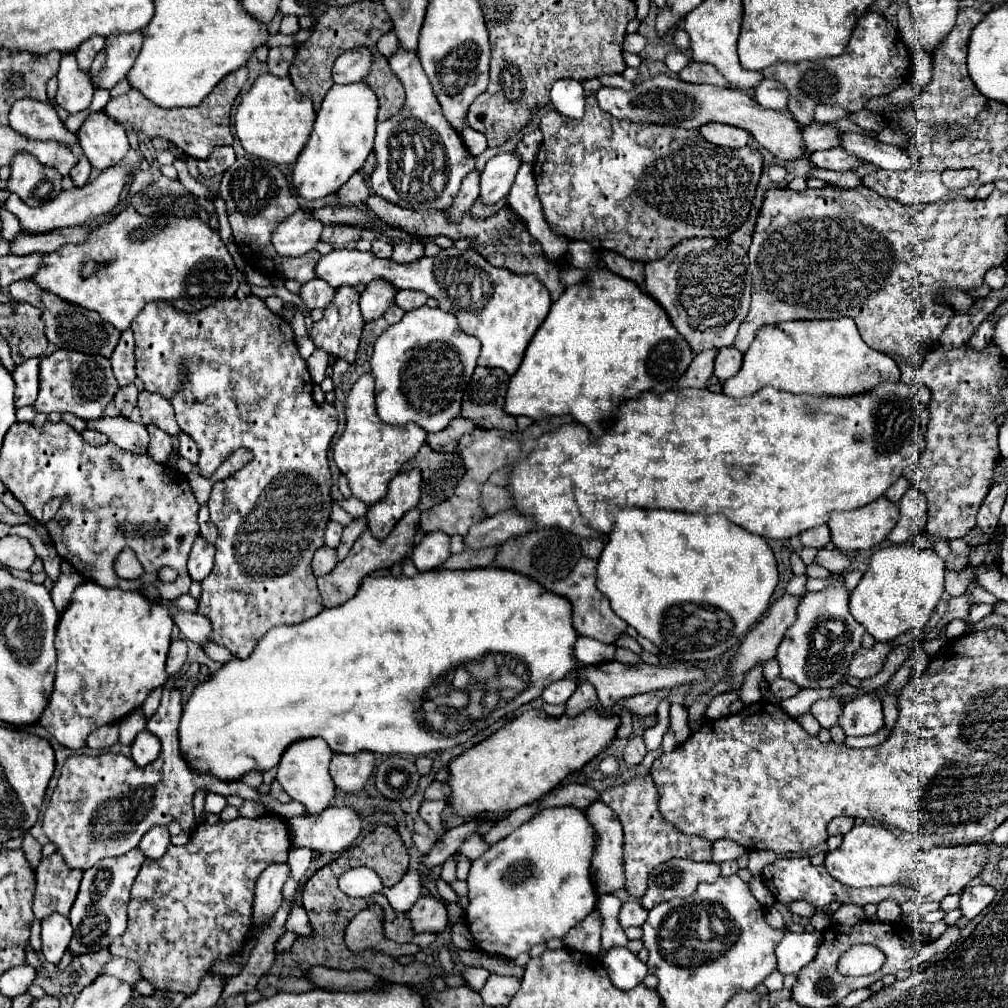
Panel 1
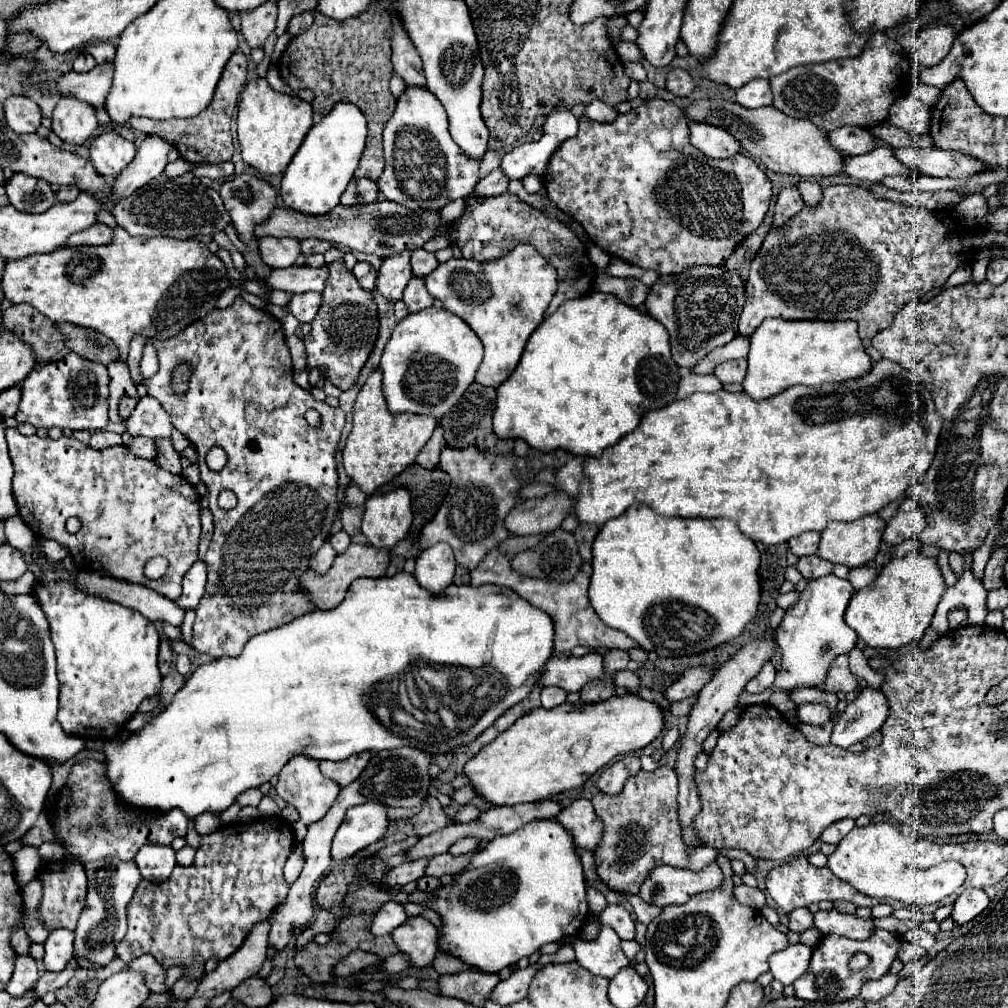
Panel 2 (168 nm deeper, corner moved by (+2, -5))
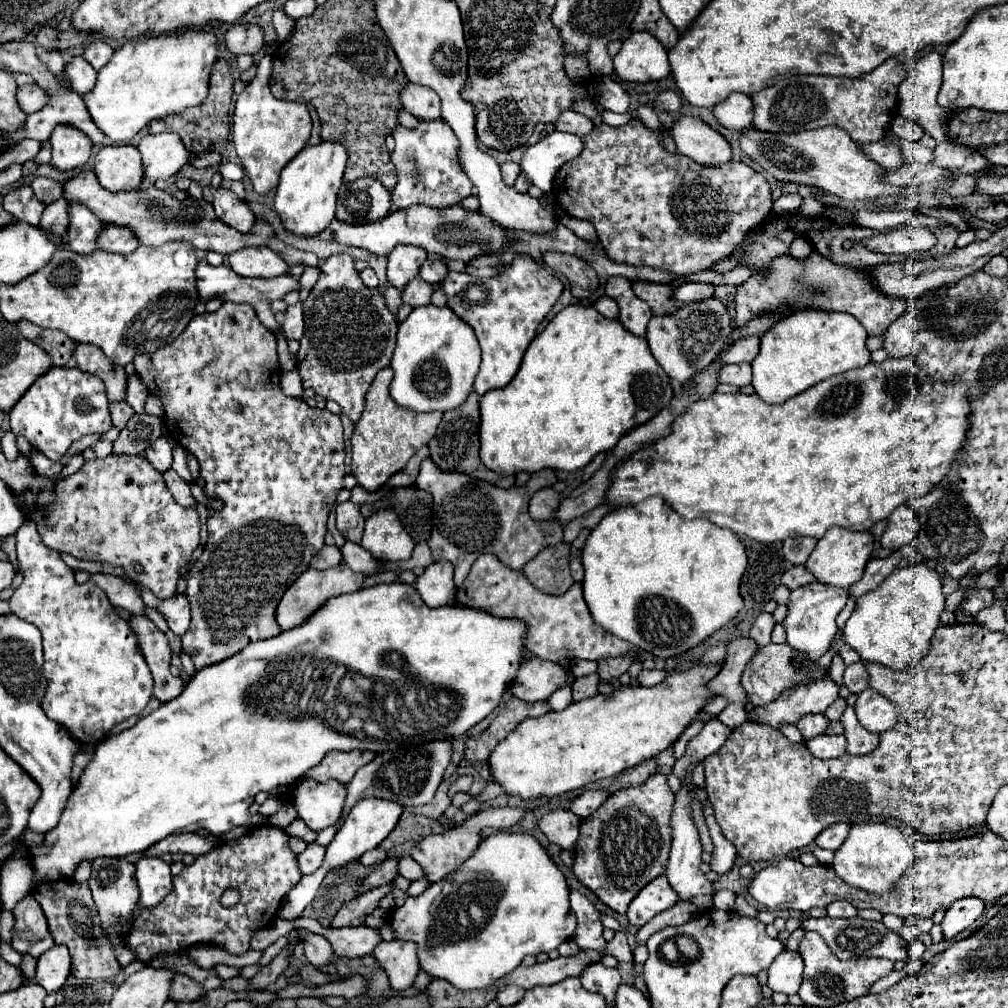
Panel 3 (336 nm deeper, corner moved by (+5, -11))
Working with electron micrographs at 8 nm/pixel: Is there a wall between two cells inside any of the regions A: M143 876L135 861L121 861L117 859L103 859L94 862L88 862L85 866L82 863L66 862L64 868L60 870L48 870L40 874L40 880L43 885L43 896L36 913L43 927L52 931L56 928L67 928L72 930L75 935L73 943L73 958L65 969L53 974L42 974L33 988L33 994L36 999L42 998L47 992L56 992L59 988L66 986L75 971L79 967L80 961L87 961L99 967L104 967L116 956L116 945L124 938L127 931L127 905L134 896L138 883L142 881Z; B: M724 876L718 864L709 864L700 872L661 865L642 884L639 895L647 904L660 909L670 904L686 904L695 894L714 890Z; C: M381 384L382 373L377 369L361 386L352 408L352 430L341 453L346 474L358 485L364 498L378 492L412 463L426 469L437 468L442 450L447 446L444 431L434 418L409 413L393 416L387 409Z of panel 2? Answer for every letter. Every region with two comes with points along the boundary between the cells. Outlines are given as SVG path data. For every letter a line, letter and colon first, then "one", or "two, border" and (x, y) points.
A: two, border (84, 866), (86, 874), (84, 904), (78, 914), (73, 931)
B: one
C: two, border (437, 424), (417, 453), (415, 462)

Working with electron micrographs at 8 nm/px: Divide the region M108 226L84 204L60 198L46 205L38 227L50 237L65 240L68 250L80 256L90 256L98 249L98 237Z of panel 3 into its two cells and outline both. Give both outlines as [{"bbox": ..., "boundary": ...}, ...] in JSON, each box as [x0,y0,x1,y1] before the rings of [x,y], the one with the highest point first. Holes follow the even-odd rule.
[{"bbox":[38,198,68,238],"boundary":[[[60,198],[46,205],[38,227],[50,237],[64,238],[68,226],[68,200]]]},{"bbox":[64,202,108,256],"boundary":[[[68,202],[68,226],[64,236],[68,250],[80,256],[90,256],[98,249],[98,237],[108,226],[84,204]]]}]

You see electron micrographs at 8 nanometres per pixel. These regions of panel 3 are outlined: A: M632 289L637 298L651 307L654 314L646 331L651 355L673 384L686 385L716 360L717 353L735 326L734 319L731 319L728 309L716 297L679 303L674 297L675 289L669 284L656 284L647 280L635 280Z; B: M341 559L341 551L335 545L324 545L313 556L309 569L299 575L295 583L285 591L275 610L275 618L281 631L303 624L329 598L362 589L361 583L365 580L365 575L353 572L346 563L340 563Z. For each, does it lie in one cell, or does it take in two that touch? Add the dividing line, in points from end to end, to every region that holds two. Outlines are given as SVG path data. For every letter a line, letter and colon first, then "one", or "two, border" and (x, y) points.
A: two, border (684, 303), (671, 315), (654, 316)
B: two, border (339, 563), (326, 569), (310, 567)

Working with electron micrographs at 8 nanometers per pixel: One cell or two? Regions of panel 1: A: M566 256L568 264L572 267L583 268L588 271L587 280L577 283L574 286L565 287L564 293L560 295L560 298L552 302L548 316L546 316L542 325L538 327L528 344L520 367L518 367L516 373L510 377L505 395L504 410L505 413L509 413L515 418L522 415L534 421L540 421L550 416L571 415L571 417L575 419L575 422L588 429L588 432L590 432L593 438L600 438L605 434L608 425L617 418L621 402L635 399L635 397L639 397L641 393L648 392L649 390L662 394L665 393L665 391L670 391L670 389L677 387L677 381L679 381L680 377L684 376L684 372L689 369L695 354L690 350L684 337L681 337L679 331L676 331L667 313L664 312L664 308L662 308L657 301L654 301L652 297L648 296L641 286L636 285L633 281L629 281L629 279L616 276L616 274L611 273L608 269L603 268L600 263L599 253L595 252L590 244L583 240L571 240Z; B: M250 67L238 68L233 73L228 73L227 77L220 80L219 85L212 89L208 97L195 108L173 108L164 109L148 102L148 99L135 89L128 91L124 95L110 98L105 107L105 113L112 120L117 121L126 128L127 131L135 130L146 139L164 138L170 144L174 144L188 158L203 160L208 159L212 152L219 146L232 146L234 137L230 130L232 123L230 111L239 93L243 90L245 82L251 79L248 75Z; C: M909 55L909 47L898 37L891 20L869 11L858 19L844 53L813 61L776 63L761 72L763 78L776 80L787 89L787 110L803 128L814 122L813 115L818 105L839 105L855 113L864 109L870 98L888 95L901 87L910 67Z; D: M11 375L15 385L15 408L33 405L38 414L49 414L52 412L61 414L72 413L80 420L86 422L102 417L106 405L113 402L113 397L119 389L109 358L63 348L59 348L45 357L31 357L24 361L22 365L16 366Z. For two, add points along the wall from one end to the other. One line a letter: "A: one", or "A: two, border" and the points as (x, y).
A: one
B: one
C: one
D: two, border (39, 358), (38, 389), (33, 404)

